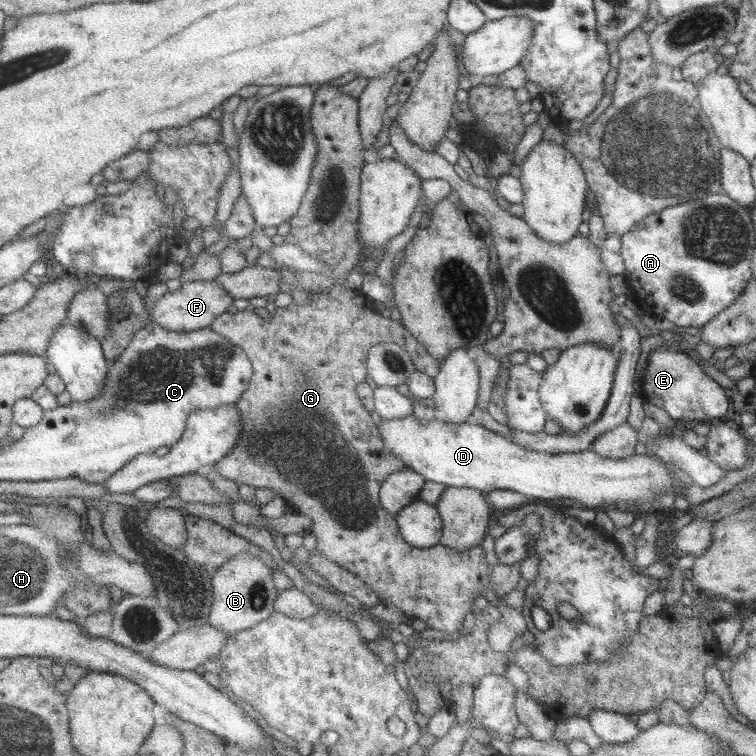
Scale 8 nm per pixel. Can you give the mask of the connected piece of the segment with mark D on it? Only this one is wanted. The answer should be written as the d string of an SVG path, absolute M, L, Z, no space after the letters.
M415 413L405 418L382 419L379 427L384 443L393 454L403 458L409 467L420 472L425 481L444 484L446 487L474 488L485 494L495 489L509 490L531 497L533 501L571 498L583 507L594 510L605 510L611 506L618 508L629 506L629 510L635 509L639 512L646 506L658 505L655 494L660 490L678 492L682 486L672 477L672 473L665 469L663 461L647 452L642 455L633 454L627 458L603 458L590 449L559 454L525 450L476 423L463 421L455 424L438 417L422 423Z

